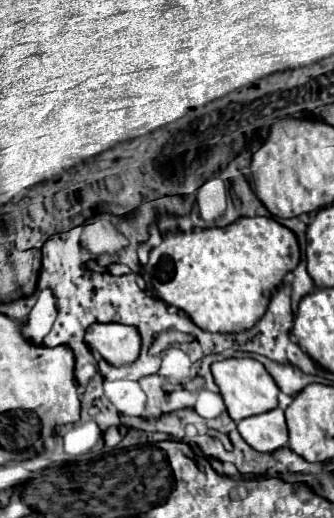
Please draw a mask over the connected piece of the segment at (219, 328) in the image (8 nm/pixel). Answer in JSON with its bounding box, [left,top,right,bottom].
[141,216,299,334]

